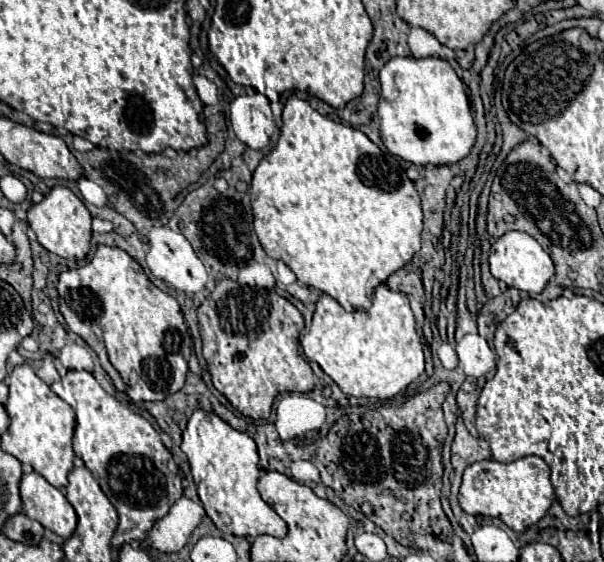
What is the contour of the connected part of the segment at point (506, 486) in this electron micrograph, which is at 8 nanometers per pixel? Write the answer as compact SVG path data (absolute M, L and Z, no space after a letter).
M525 456L509 464L501 464L491 458L475 462L463 472L459 488L459 506L467 514L501 518L515 532L523 532L537 524L547 514L553 498L555 492L549 480L549 466L539 456Z

